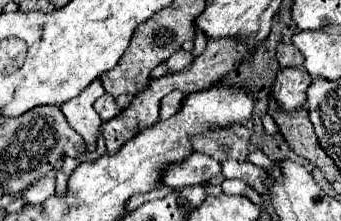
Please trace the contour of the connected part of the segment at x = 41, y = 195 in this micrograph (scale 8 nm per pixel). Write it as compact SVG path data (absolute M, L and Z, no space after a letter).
M43 176L41 180L37 180L33 186L29 186L23 192L23 198L29 204L39 204L39 202L45 202L53 194L55 194L55 176Z

